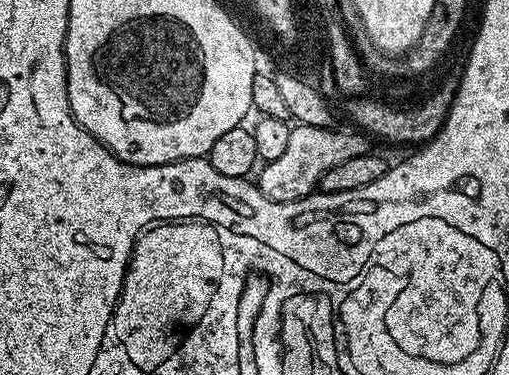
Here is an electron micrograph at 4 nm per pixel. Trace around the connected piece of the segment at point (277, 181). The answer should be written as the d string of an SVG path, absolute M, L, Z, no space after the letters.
M299 123L292 125L290 140L282 155L273 161L265 161L259 166L260 178L254 184L266 199L278 203L299 201L303 197L311 197L317 192L322 175L330 171L330 167L338 167L338 163L346 163L357 155L366 155L370 151L370 138L367 133L355 128L336 129L337 127L310 127Z

